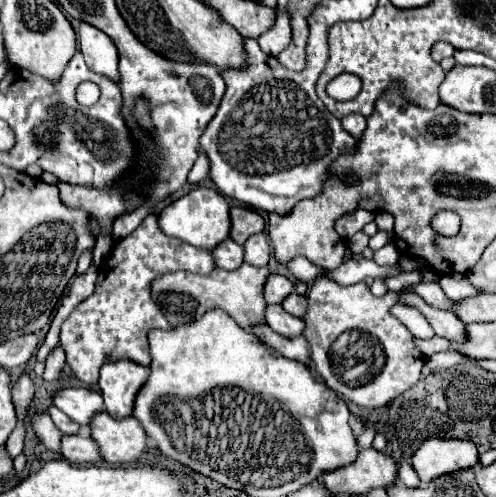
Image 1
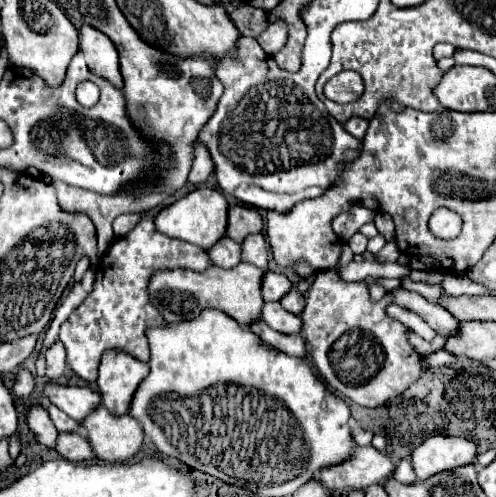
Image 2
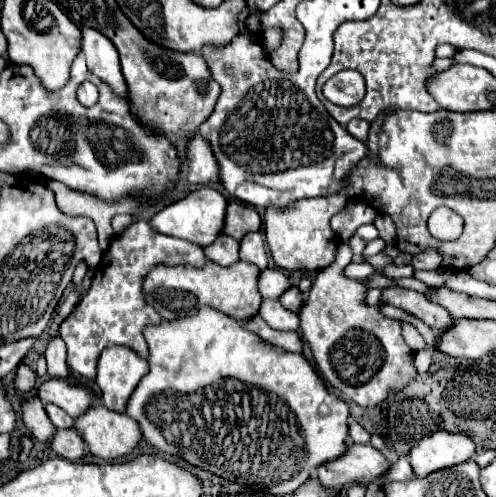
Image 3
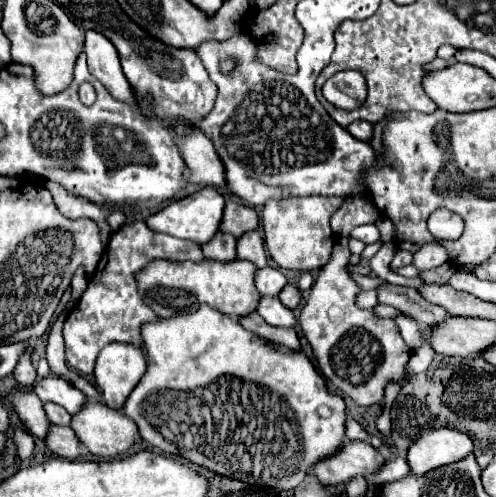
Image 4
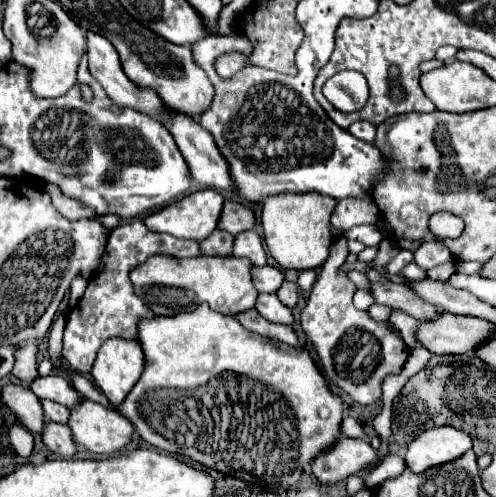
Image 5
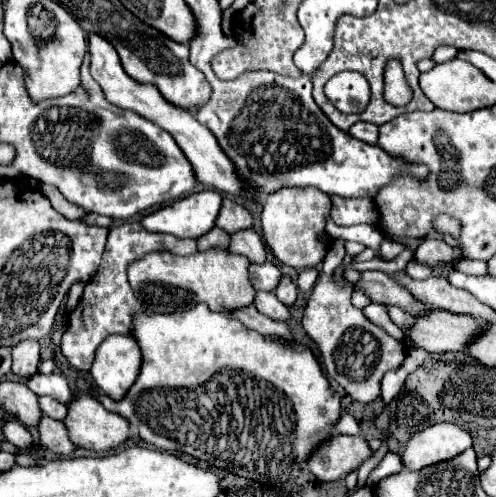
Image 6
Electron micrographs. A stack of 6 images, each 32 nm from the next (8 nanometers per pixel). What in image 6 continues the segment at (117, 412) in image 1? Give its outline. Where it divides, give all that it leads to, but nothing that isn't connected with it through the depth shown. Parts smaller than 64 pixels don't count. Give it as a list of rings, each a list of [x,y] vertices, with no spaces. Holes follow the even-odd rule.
[[[108,336],[96,350],[90,374],[96,386],[112,400],[120,400],[134,384],[142,354],[132,336]]]

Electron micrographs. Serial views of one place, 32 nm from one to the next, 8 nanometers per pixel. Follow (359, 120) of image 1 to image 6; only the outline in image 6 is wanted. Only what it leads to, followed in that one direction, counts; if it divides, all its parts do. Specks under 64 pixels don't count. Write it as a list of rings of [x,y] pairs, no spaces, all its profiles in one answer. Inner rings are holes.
[[[356,122],[352,128],[350,128],[350,134],[362,142],[368,142],[368,144],[378,144],[378,126],[376,124],[370,124],[370,122]]]

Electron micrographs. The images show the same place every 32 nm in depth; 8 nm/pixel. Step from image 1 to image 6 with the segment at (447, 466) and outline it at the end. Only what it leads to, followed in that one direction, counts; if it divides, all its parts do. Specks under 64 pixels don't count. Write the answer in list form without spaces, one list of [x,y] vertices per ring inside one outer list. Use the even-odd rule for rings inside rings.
[[[440,422],[410,436],[404,444],[402,464],[408,470],[420,470],[428,464],[448,460],[472,446],[472,436],[452,422]]]

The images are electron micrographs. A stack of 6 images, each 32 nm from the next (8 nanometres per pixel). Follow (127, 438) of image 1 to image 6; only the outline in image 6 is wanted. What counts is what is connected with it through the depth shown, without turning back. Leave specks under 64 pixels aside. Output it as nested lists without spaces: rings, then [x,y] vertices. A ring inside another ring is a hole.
[[[78,392],[74,394],[74,398],[68,402],[68,412],[66,412],[66,418],[62,420],[66,430],[68,430],[68,436],[70,440],[76,444],[76,446],[82,446],[82,448],[90,448],[90,450],[110,450],[110,448],[116,448],[118,444],[122,444],[126,438],[128,438],[128,422],[114,414],[114,412],[108,412],[92,394],[88,392]]]

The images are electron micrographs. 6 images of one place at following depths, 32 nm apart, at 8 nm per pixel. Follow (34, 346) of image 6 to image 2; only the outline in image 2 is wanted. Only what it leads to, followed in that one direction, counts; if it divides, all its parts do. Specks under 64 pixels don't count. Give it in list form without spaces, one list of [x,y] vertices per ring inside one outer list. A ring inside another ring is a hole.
[[[20,368],[20,372],[16,374],[16,382],[14,382],[14,386],[12,386],[12,392],[14,392],[20,400],[24,400],[24,398],[30,396],[32,390],[34,390],[34,376],[32,376],[32,372],[26,370],[26,368]]]

